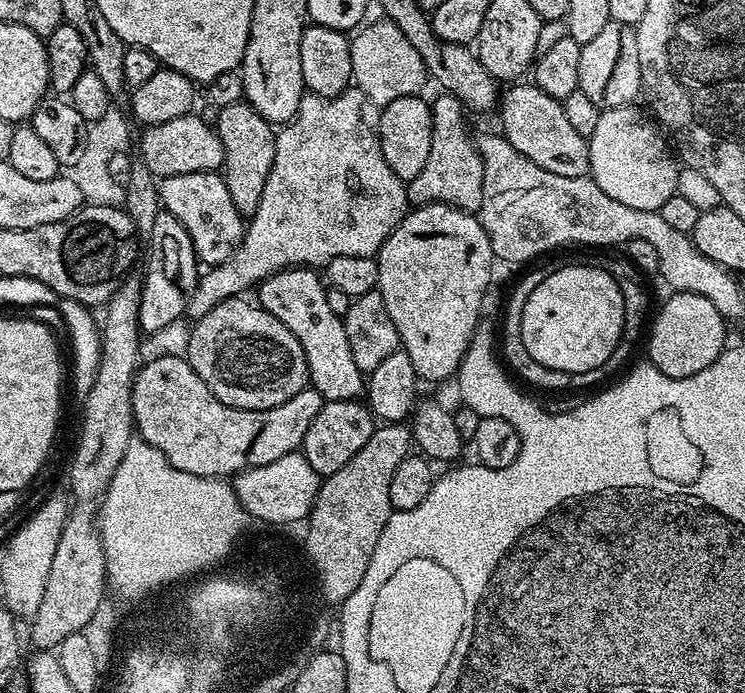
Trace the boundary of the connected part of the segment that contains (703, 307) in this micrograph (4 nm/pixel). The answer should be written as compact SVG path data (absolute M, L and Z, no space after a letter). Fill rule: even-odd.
M672 292L669 300L660 308L660 313L656 316L656 321L651 321L648 336L648 356L652 359L651 367L655 371L666 374L670 378L690 378L690 374L698 374L704 372L706 366L717 363L720 359L720 353L726 347L724 341L724 324L726 324L725 316L720 313L714 306L714 302L710 302L710 298L706 298L697 292Z

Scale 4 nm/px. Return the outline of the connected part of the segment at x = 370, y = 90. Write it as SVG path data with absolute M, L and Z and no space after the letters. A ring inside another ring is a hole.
M380 18L377 24L363 28L355 33L357 36L351 37L352 79L355 87L361 88L376 106L394 102L394 98L417 95L426 81L425 66L418 50L407 41L402 30L387 18Z

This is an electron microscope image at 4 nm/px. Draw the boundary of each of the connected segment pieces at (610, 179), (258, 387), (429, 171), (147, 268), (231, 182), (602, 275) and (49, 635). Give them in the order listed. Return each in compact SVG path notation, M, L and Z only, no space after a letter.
M636 106L601 111L594 120L594 134L587 137L588 166L591 179L610 198L638 210L654 212L666 198L676 195L678 160L665 133L649 120Z
M244 298L215 304L208 314L191 325L192 337L188 340L186 359L202 382L206 382L208 389L222 402L235 408L266 410L294 398L294 394L306 387L309 383L308 363L298 338L294 338L294 334L290 334L290 330L286 330L286 326L278 322L274 314L252 304L247 304Z
M440 94L435 101L431 101L432 109L432 141L430 142L430 154L426 158L426 166L418 178L407 181L409 201L413 205L421 204L449 204L452 208L459 208L462 212L479 213L482 206L482 182L484 181L484 167L480 151L476 148L476 140L468 129L468 120L464 117L465 105L461 100L451 94Z
M158 212L153 232L146 237L146 243L149 244L148 261L144 264L142 275L140 310L140 331L144 334L160 332L183 317L188 296L195 290L202 275L190 234L186 234L186 226L182 226L182 222L169 212Z
M246 102L239 103L220 108L216 113L214 127L224 151L222 175L226 190L230 190L230 198L234 198L234 206L240 211L240 215L251 218L258 210L258 202L262 202L262 190L266 190L270 166L274 166L277 133L273 125L262 118L262 114L255 112Z
M568 264L565 268L556 268L549 276L537 279L530 288L530 298L526 298L526 306L522 310L522 342L526 346L526 351L530 353L530 358L550 370L562 370L569 374L579 374L581 372L595 372L603 369L604 363L616 352L616 347L621 347L624 334L624 307L622 306L622 290L620 281L614 275L611 276L604 268L595 268L592 264Z
M72 517L64 523L59 544L50 562L50 574L46 578L46 590L42 594L42 606L30 622L32 640L37 649L54 650L62 638L83 632L94 612L106 599L106 573L104 570L104 551L101 548L93 521Z

